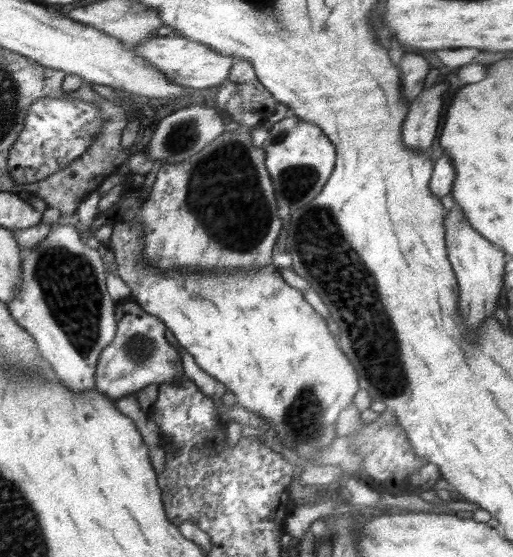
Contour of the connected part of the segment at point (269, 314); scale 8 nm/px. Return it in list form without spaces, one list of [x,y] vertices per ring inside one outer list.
[[[143,186],[126,188],[120,200],[107,210],[100,211],[86,229],[114,252],[116,275],[130,288],[133,308],[158,317],[204,372],[233,392],[242,407],[256,411],[264,421],[268,421],[286,448],[296,450],[298,456],[316,464],[316,451],[328,447],[336,439],[339,414],[354,402],[354,395],[359,390],[357,372],[338,346],[326,320],[306,302],[301,290],[286,284],[278,266],[272,262],[258,269],[226,269],[206,273],[178,269],[162,271],[142,263],[142,223],[132,220],[148,201],[149,193],[143,189]]]

